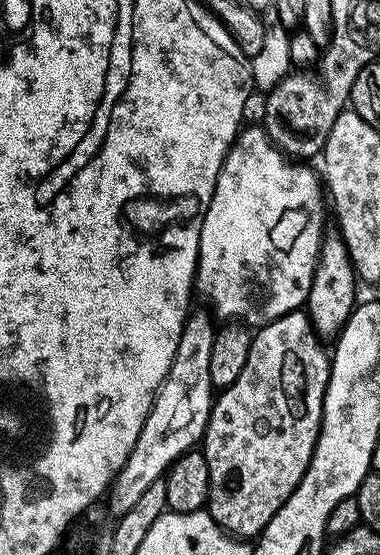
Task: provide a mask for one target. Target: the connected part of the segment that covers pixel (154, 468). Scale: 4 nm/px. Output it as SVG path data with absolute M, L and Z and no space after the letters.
M194 309L186 318L179 336L179 348L175 348L175 360L171 360L171 368L153 398L153 407L139 432L139 440L135 440L135 448L127 464L123 464L107 491L109 510L114 519L131 512L139 496L143 496L155 480L165 477L165 471L174 460L194 449L204 439L205 426L209 423L215 401L215 388L211 384L211 344L215 325L214 315L206 310Z

